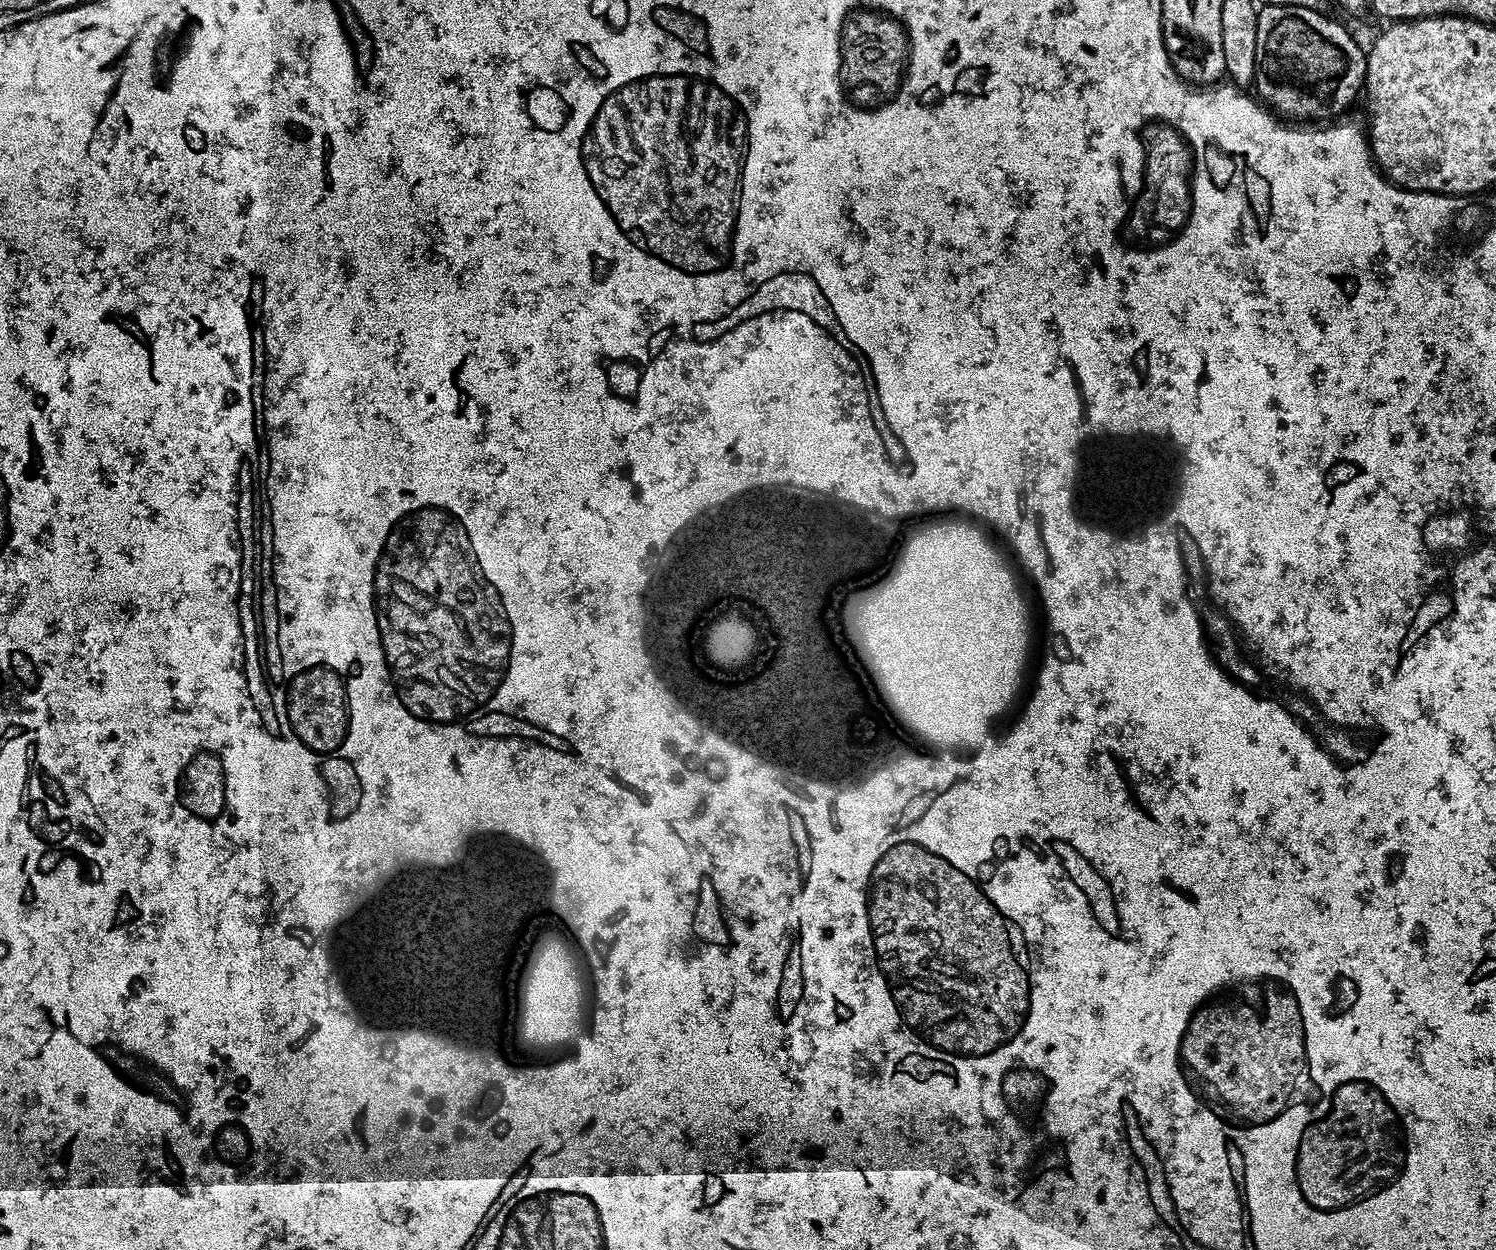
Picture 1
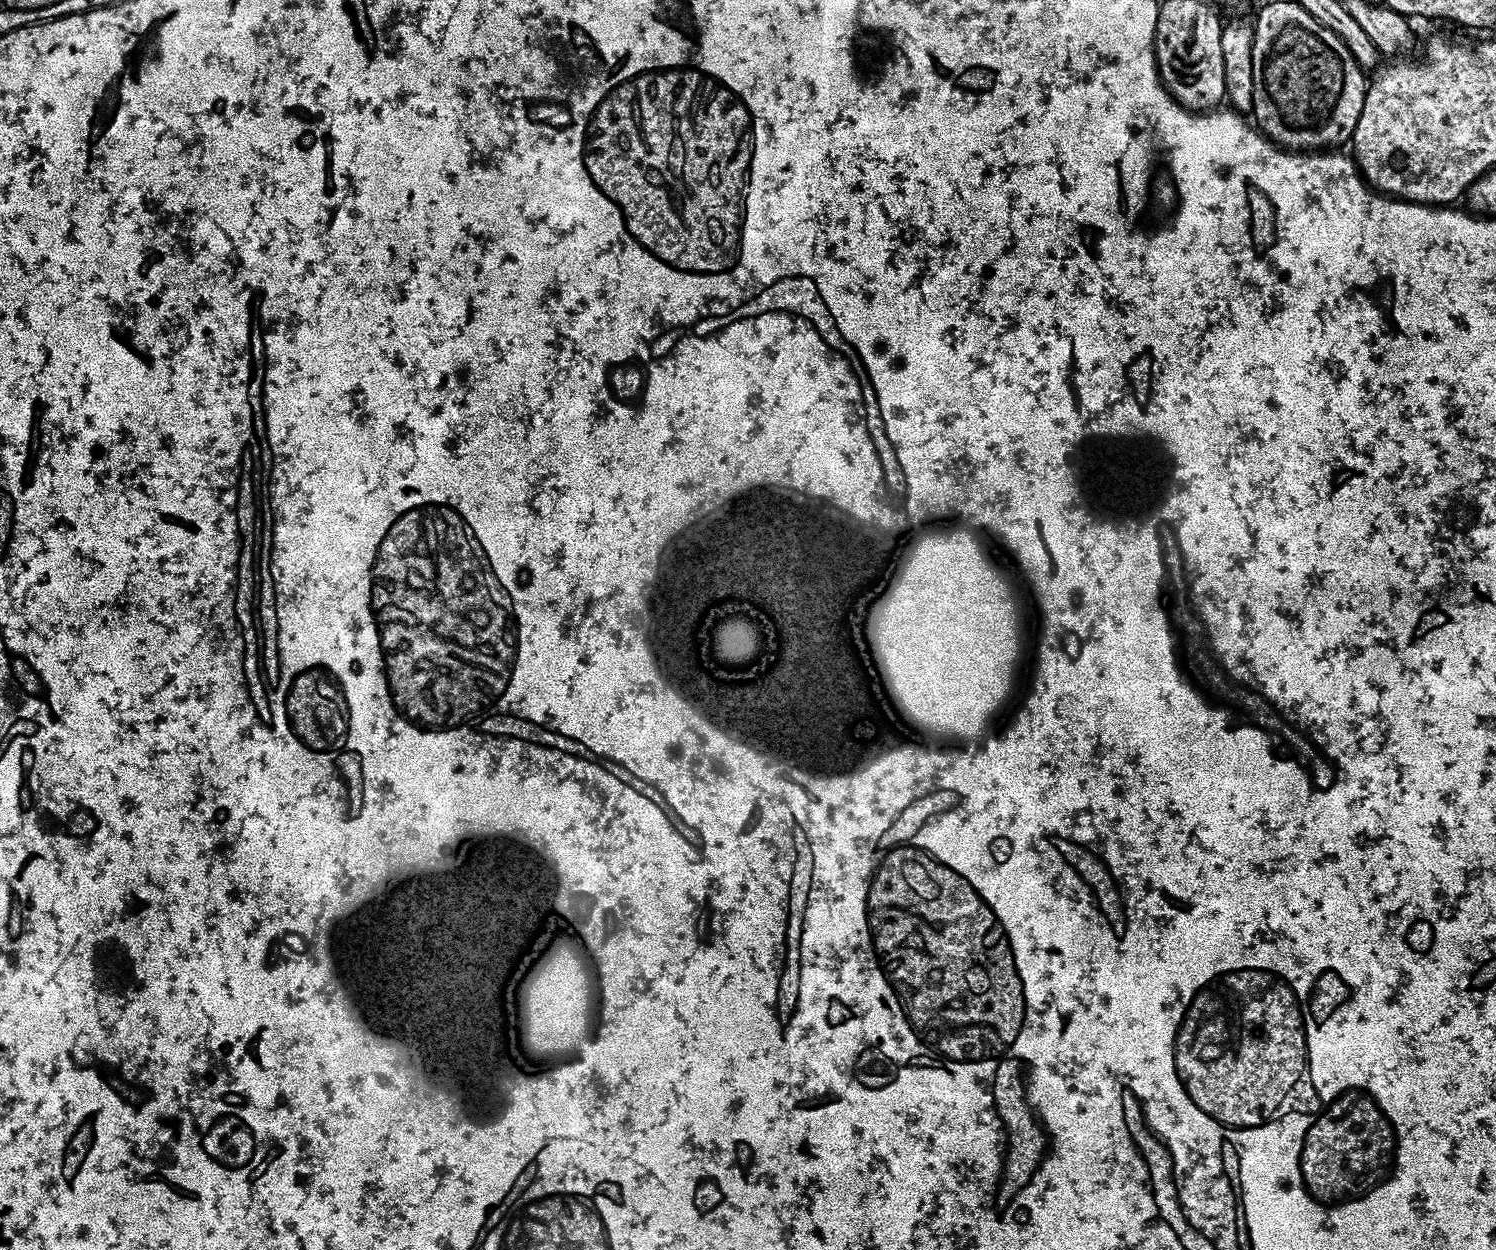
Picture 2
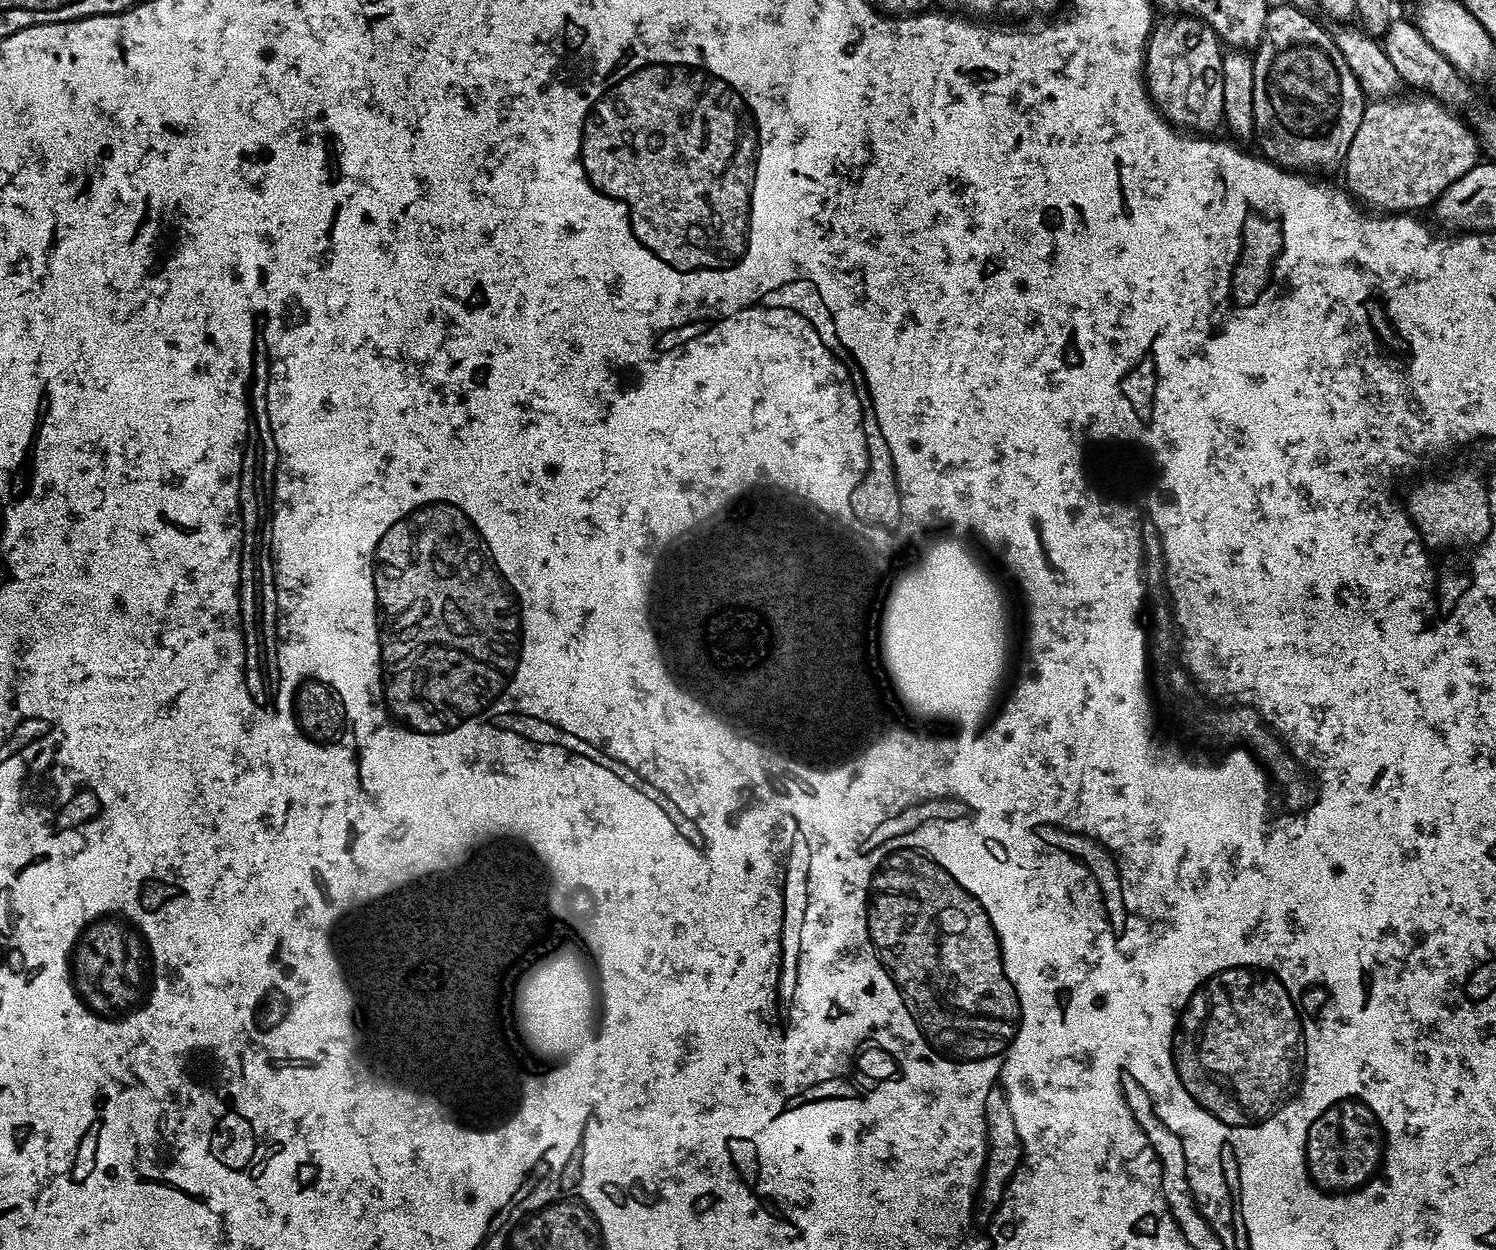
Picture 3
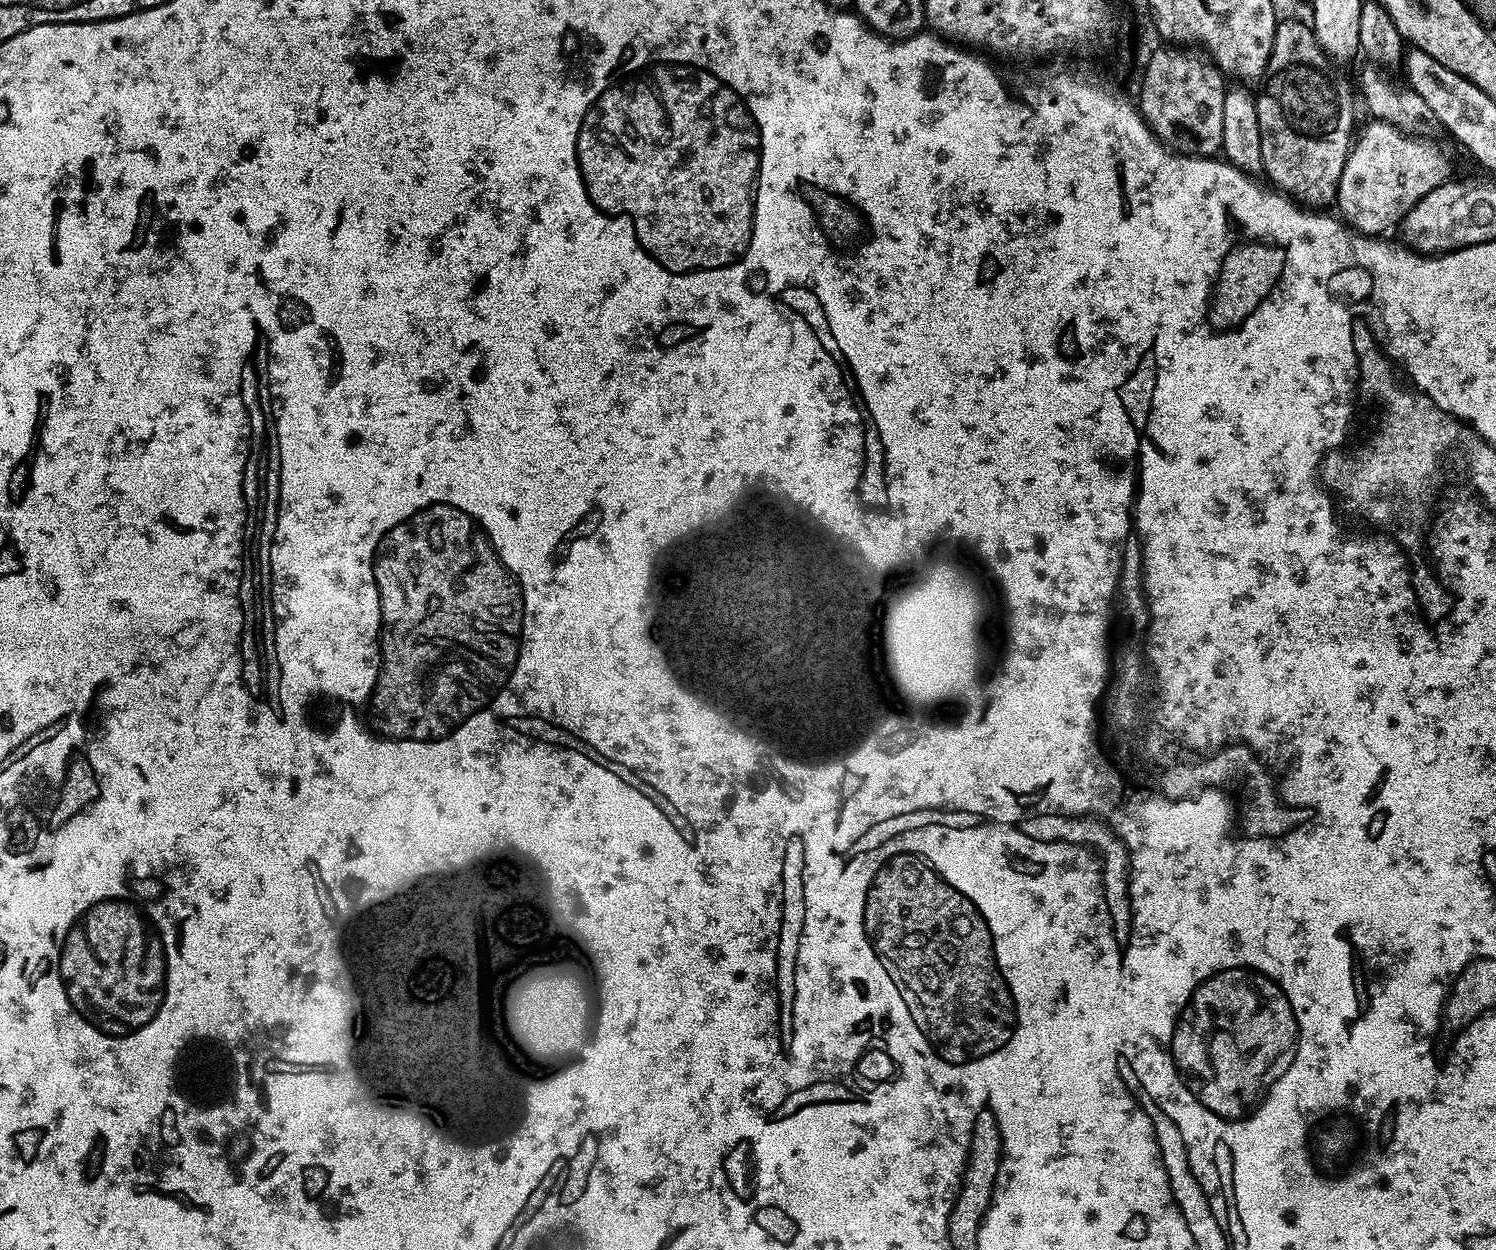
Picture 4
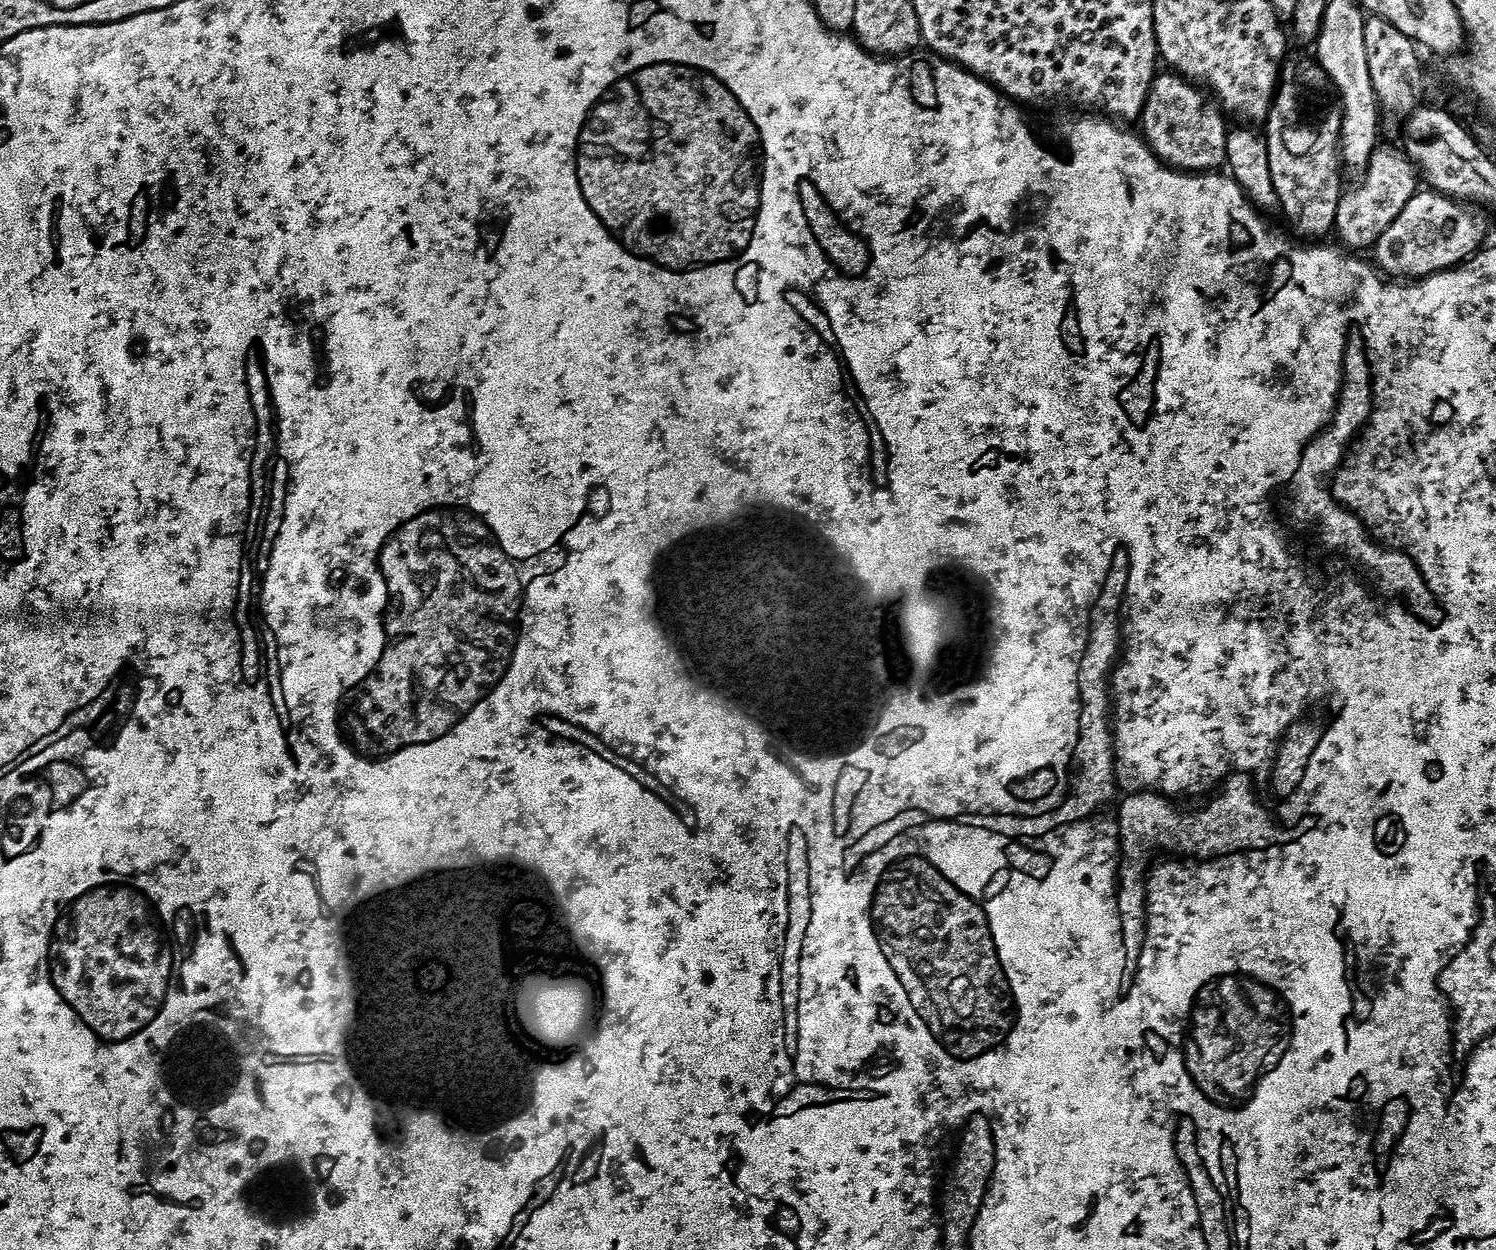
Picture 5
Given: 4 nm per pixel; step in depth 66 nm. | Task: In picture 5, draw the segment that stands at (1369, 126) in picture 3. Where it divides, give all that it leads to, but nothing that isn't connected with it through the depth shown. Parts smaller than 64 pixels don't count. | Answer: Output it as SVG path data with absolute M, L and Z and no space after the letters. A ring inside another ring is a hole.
M1377 147L1369 158L1368 165L1362 170L1361 176L1364 177L1349 192L1348 189L1341 191L1336 211L1334 236L1337 236L1335 239L1345 249L1371 249L1376 239L1382 234L1382 230L1386 230L1386 226L1390 226L1390 222L1398 218L1402 206L1406 206L1406 202L1410 202L1410 198L1418 190L1416 165L1399 147L1396 148Z

